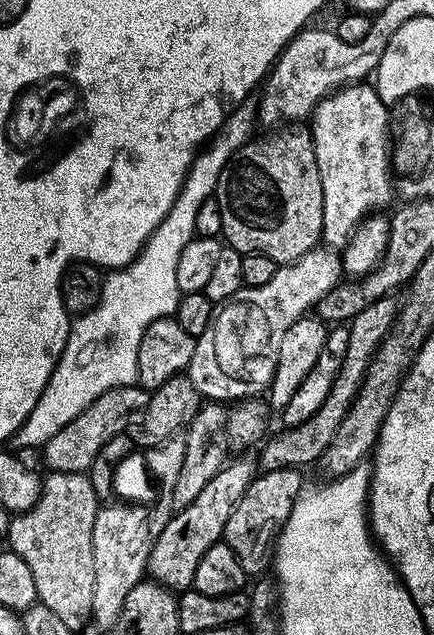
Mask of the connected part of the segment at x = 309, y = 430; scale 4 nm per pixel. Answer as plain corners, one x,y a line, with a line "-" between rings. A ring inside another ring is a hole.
393,295
381,297
354,315
348,326
347,355
343,359
343,367
339,375
335,375
335,387
331,387
331,395
327,395
327,403
323,403
323,407
319,407
319,411
315,411
315,415
311,415
307,423
299,423
299,427
294,429
285,429
278,437
270,436
260,446
262,449
259,465
262,470
301,469
306,467
305,465
316,466
320,462
327,447
331,445
331,439
335,439
351,403
357,398
367,367
373,362
373,356
385,342
385,337
393,329
393,324
397,322
397,314
401,312
402,302
396,301
395,298
396,296

